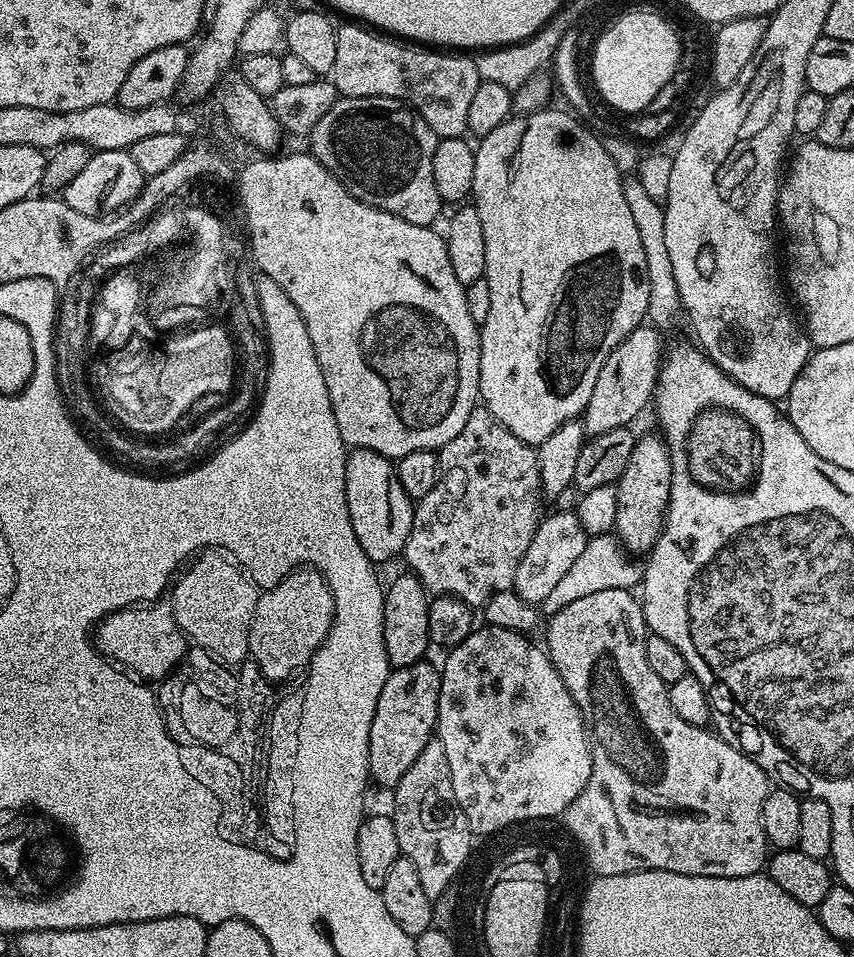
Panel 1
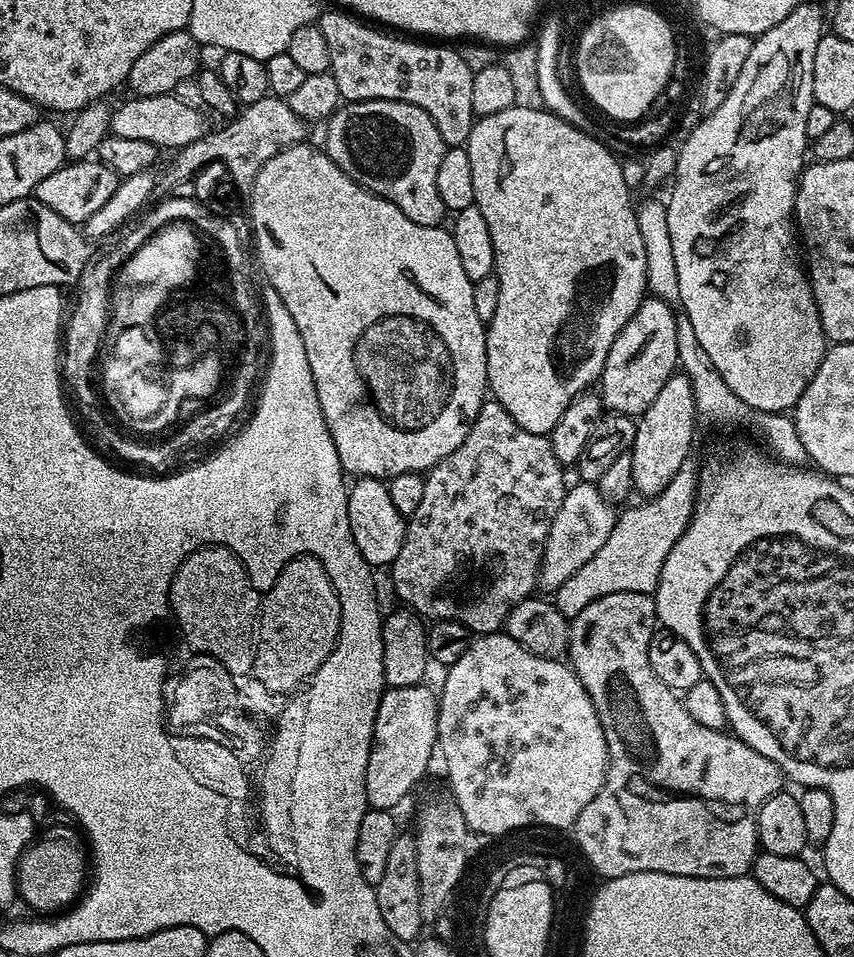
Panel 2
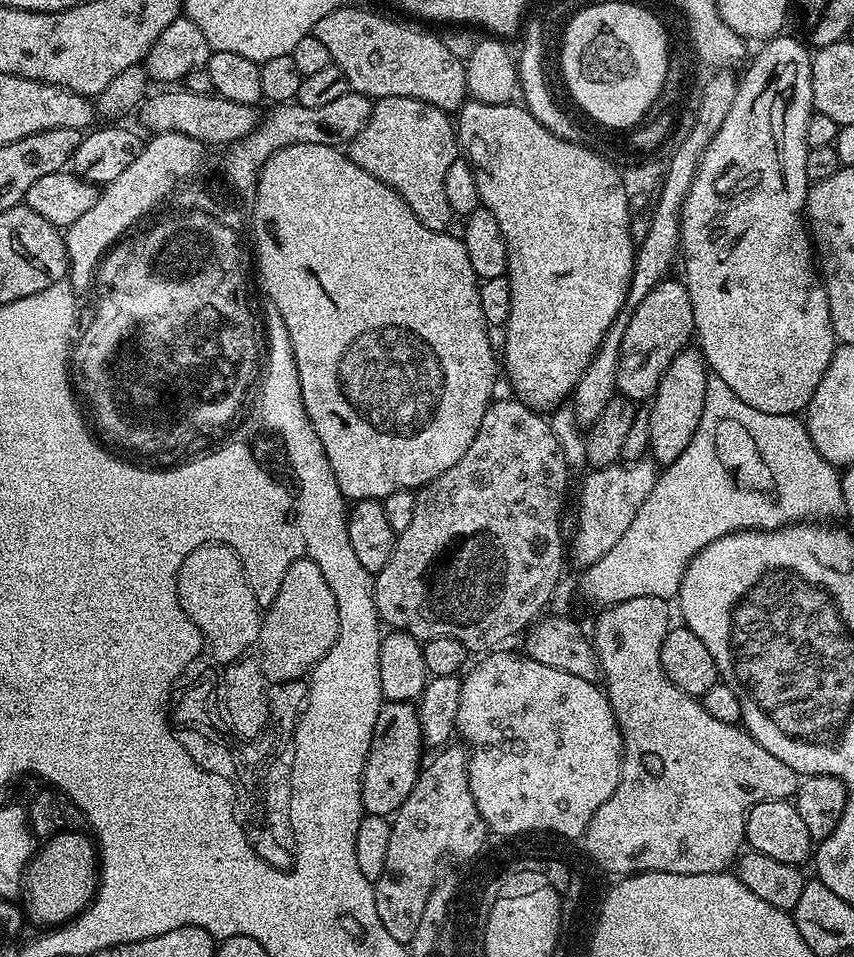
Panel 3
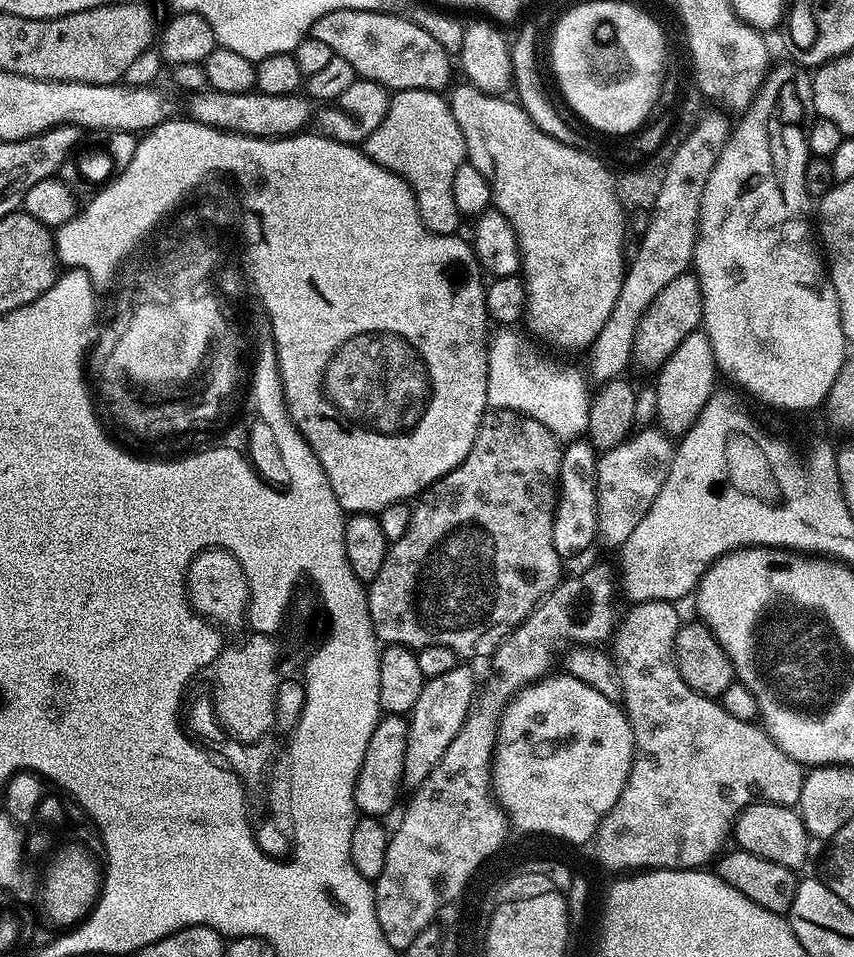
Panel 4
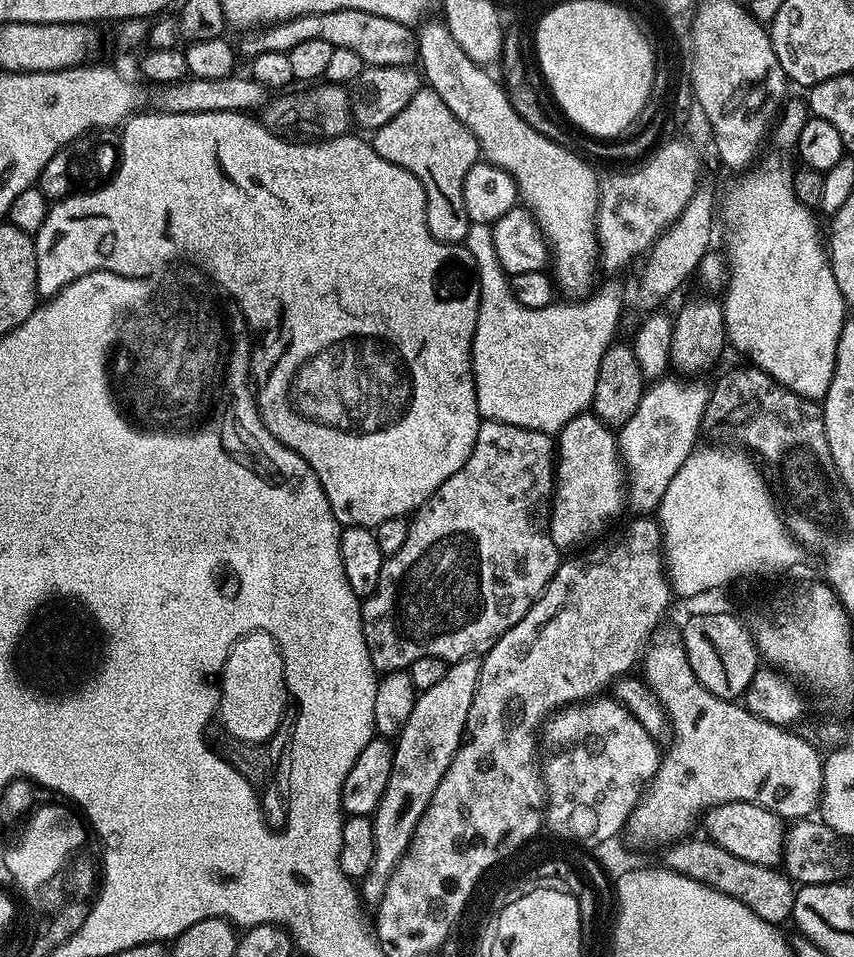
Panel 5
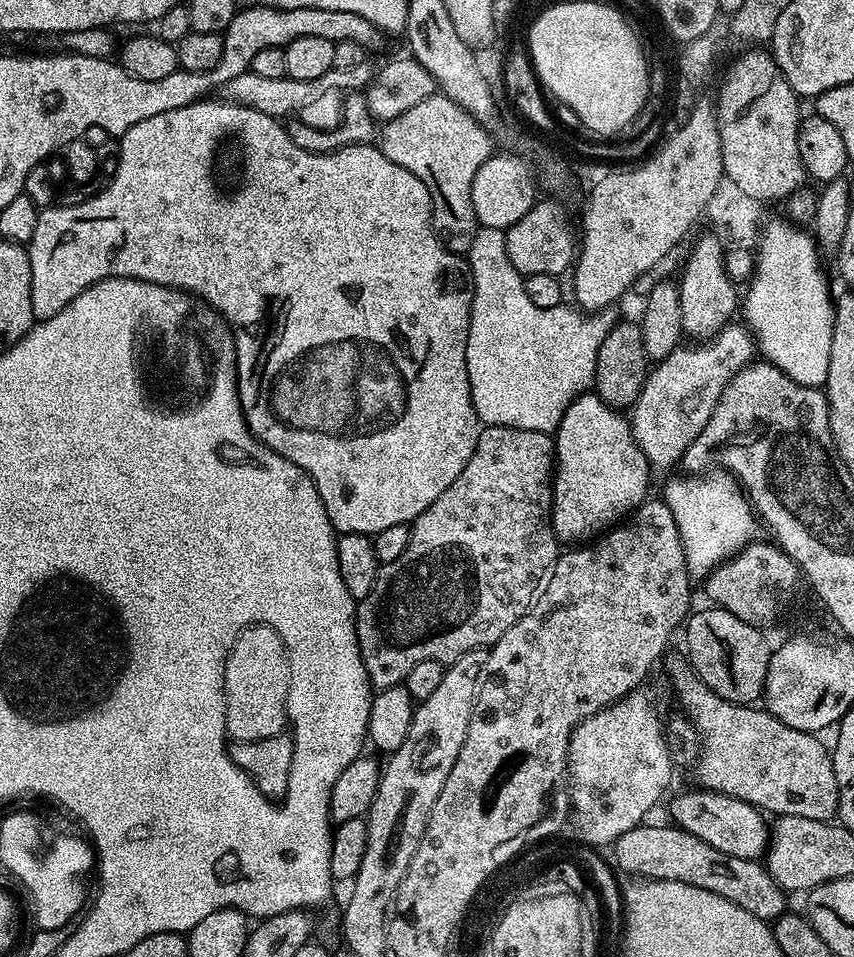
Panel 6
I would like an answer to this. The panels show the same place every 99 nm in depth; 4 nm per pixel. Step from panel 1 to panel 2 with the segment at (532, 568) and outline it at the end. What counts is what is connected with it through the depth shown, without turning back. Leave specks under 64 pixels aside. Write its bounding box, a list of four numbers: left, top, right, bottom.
[539,482,617,594]

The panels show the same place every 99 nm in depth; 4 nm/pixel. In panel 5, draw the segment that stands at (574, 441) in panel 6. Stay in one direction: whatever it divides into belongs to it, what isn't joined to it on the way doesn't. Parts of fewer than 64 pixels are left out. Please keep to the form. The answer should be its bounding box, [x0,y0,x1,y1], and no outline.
[549,414,624,552]

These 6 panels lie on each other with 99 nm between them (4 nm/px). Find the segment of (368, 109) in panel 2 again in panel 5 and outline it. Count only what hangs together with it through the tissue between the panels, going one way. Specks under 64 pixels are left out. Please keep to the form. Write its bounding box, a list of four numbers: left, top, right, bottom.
[370,86,481,244]

